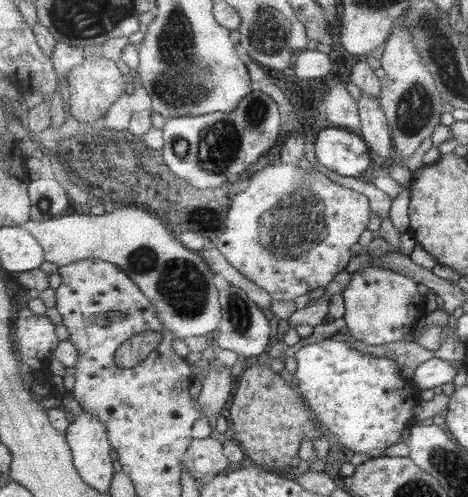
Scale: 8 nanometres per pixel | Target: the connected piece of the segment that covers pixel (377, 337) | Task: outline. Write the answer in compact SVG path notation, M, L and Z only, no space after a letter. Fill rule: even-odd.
M370 265L352 273L343 290L345 298L345 322L348 334L366 344L386 344L406 340L418 318L426 316L425 298L418 292L418 282L401 273Z

